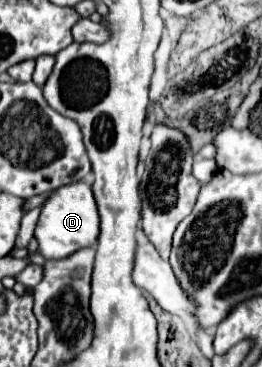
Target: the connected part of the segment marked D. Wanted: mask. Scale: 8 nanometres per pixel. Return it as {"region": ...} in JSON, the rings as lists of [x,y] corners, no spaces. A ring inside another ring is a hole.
{"region":[[[76,181],[54,189],[44,201],[34,229],[34,239],[38,241],[40,255],[44,255],[46,259],[62,259],[86,245],[94,247],[98,241],[98,229],[100,217],[96,201],[92,197],[92,185],[88,181]]]}

